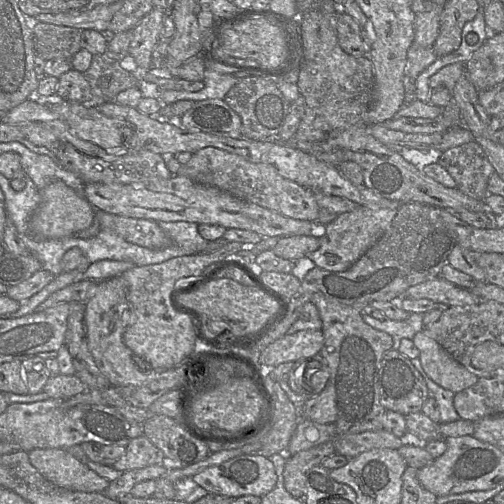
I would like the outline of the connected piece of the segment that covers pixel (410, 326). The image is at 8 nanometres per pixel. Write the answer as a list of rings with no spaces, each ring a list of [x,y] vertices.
[[[410,313],[409,317],[405,320],[402,321],[396,321],[396,320],[391,320],[391,319],[386,319],[386,320],[378,320],[368,314],[362,314],[364,321],[373,327],[374,329],[383,331],[388,333],[392,338],[394,342],[394,349],[398,348],[399,342],[404,339],[413,339],[413,337],[418,333],[423,331],[423,314],[419,313]]]

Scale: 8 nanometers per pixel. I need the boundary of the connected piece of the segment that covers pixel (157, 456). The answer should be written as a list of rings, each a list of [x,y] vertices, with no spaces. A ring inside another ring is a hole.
[[[143,435],[132,439],[125,448],[124,455],[112,465],[119,472],[166,463],[163,452]]]

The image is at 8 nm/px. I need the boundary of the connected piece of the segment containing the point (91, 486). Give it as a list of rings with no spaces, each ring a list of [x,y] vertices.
[[[40,448],[28,452],[30,463],[48,481],[80,492],[104,493],[110,482],[62,448]]]

